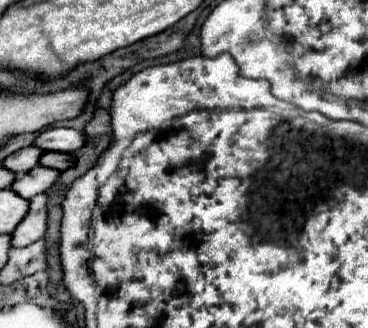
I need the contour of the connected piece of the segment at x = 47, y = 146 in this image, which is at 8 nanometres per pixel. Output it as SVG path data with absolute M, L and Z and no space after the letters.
M47 129L39 133L33 145L41 151L59 151L59 153L73 153L83 145L83 137L75 129Z

